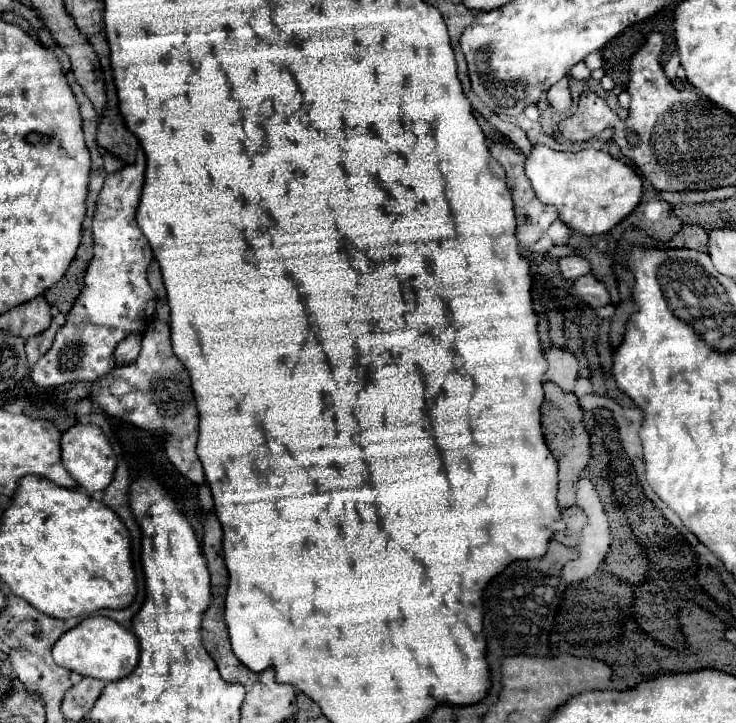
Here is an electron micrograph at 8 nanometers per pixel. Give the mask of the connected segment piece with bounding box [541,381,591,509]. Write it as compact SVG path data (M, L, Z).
M545 381L543 383L545 391L545 401L541 405L541 425L543 425L543 435L545 443L551 449L553 457L559 463L559 489L557 489L557 503L561 509L567 509L575 505L575 481L579 479L579 473L587 467L591 459L591 449L589 449L589 435L583 425L583 411L579 407L579 401L573 393L563 391L555 383Z

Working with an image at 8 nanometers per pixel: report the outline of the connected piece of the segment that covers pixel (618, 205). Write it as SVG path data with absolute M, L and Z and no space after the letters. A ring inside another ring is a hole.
M535 143L531 153L525 157L525 175L533 183L533 191L541 203L555 205L559 219L573 231L583 235L599 235L615 227L623 217L627 217L641 199L641 179L639 175L619 159L599 149L583 149L577 153L561 153L543 143Z

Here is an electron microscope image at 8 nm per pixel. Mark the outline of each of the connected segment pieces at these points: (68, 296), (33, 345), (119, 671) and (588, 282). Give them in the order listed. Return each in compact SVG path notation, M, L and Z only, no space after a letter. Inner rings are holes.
M83 229L81 245L77 249L75 259L71 261L71 267L67 269L63 279L53 289L45 291L45 299L47 299L49 305L57 307L63 313L67 313L71 309L71 303L75 301L75 295L79 295L79 287L83 287L83 271L87 269L87 263L91 259L91 251L93 251L91 231Z
M57 313L51 321L51 325L39 333L39 335L33 335L31 339L27 339L27 345L25 345L25 351L27 351L27 361L29 361L29 367L33 367L37 363L37 359L51 347L53 339L55 339L55 333L59 331L59 327L65 323L65 315L63 313Z
M87 617L73 629L65 631L53 645L53 659L57 665L77 671L83 677L95 677L103 681L115 681L129 675L139 659L137 637L107 617Z
M583 275L583 277L577 277L573 281L573 291L575 295L585 301L589 307L597 309L597 307L603 307L607 305L611 299L609 299L609 293L605 289L603 283L599 283L593 275Z

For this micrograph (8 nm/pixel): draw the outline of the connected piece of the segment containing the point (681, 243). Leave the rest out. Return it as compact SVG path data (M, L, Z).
M683 225L681 231L667 243L667 247L687 247L707 251L707 231L699 225Z

